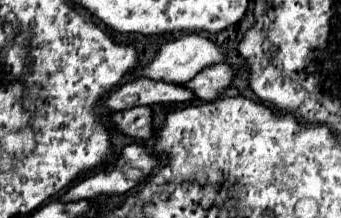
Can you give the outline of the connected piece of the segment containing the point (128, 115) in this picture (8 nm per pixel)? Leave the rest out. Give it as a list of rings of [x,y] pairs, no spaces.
[[[135,106],[135,108],[123,110],[123,112],[115,112],[113,122],[127,136],[141,138],[141,140],[151,140],[155,136],[151,106]]]

